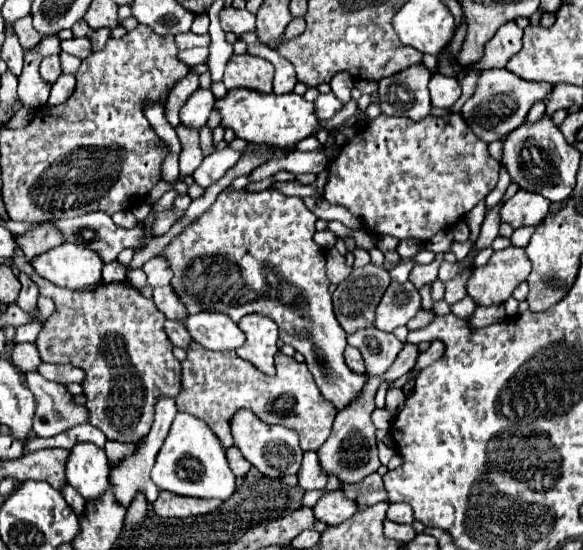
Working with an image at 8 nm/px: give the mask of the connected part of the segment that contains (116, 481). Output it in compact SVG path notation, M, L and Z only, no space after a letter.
M160 399L156 405L156 415L154 415L154 423L150 433L146 435L146 439L142 441L142 445L138 445L134 449L134 453L130 453L130 457L124 457L124 461L116 461L116 463L108 463L110 465L110 481L112 481L112 489L114 489L114 499L118 501L118 505L124 505L124 509L130 507L130 503L134 501L134 497L138 493L144 493L146 501L156 501L158 497L158 487L154 485L152 477L150 477L150 469L154 467L154 459L162 447L162 441L166 439L166 433L170 431L170 421L174 421L176 415L176 403L174 399Z

